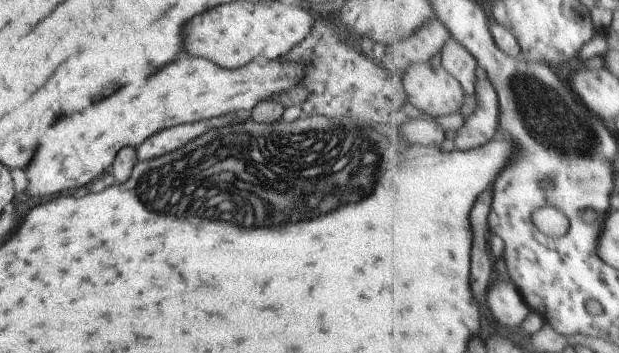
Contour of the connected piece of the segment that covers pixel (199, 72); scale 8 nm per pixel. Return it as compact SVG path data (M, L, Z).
M179 55L179 59L173 59L173 63L167 63L165 69L159 69L157 73L149 75L137 85L125 85L113 91L113 95L93 103L87 107L83 113L69 113L61 115L61 119L55 121L55 125L45 133L45 139L41 141L41 147L33 153L33 159L29 167L23 169L27 185L25 185L25 195L27 197L45 197L45 195L55 195L63 191L77 189L91 179L99 177L113 161L115 153L123 145L131 146L135 149L141 141L157 133L159 130L167 129L177 123L191 123L199 119L209 119L217 115L225 115L231 111L249 111L257 101L269 99L272 93L279 93L289 86L297 86L300 78L300 69L296 62L280 62L278 59L269 60L267 65L255 65L249 63L241 69L219 69L213 63L205 59L189 59L185 55Z

